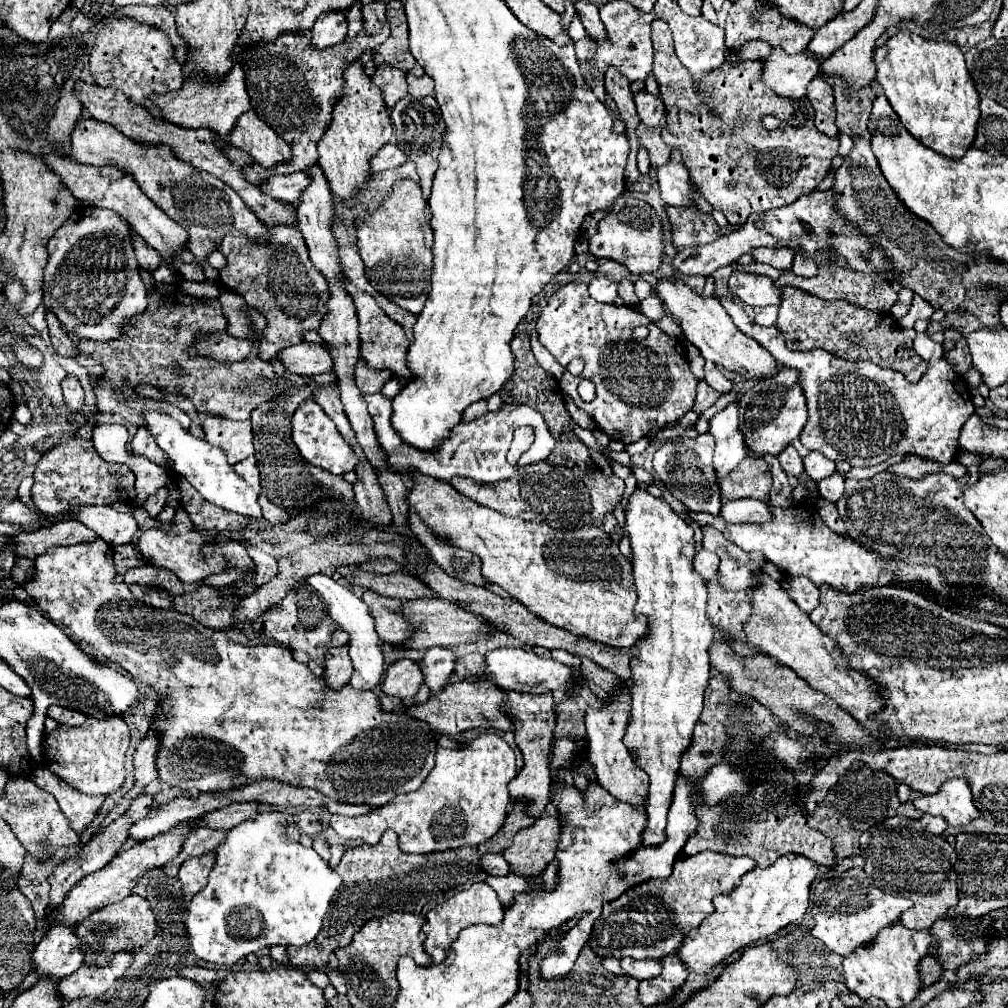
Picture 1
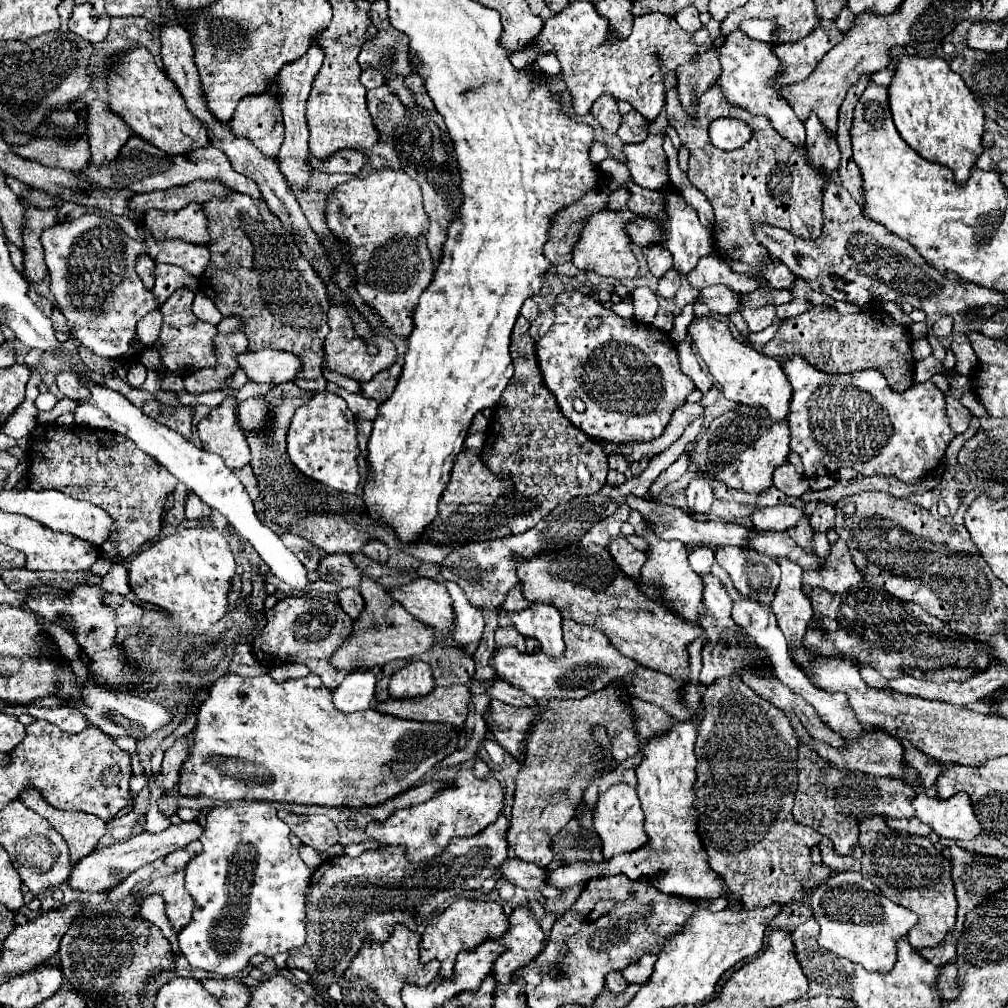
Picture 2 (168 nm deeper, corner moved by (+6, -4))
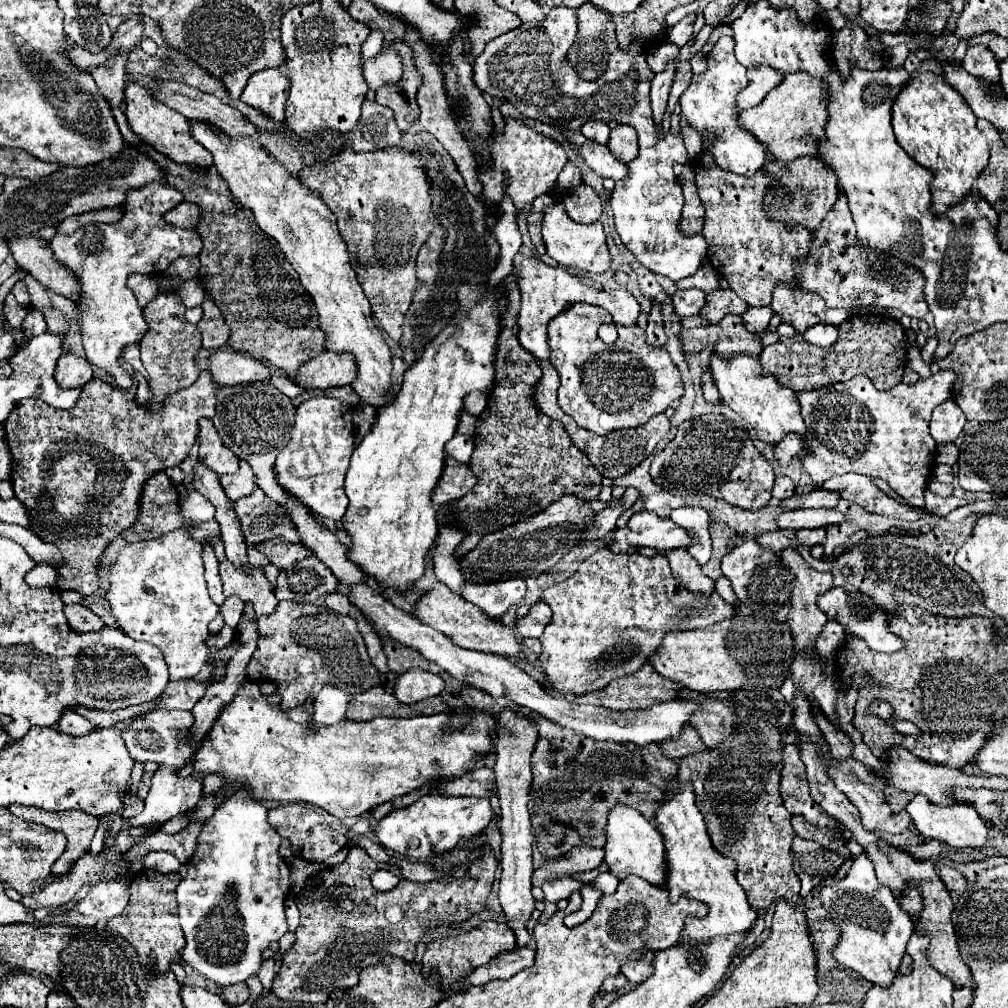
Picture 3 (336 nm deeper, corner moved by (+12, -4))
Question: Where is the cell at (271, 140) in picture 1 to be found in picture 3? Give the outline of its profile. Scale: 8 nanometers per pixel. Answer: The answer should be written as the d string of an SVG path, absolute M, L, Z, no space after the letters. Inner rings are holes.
M264 70L254 74L240 100L256 110L260 110L270 120L284 122L286 120L286 98L288 98L288 78L282 74L282 70Z

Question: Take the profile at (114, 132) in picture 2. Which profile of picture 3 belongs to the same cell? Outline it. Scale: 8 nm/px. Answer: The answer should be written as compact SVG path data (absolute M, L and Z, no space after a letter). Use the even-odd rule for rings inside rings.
M122 54L120 58L112 58L112 62L108 62L108 66L100 66L100 70L92 70L92 78L100 90L100 94L106 98L106 102L110 106L118 106L122 108L122 98L124 98L124 86L128 82L126 76L126 60L128 56Z

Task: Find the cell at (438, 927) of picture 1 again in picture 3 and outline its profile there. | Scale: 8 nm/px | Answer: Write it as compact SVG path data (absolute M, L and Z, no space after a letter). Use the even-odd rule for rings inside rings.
M486 920L456 936L438 938L438 940L432 940L430 944L426 944L422 966L424 966L424 970L436 970L440 974L440 984L444 990L458 992L458 980L464 974L472 972L476 966L488 964L500 952L514 950L514 946L516 946L516 936L514 936L512 928L508 928L504 922L500 924L494 920Z

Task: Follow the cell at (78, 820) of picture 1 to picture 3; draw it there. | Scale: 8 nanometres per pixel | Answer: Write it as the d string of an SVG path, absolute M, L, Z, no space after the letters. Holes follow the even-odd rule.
M12 804L8 808L14 816L28 820L28 822L36 822L36 824L44 824L50 830L62 832L68 840L64 854L54 862L52 866L52 874L66 874L68 866L76 860L82 858L88 850L90 850L90 842L94 838L98 820L92 818L90 814L84 814L80 810L70 810L70 812L44 812L44 810L36 810L36 808L28 808L28 806L20 806L20 804Z

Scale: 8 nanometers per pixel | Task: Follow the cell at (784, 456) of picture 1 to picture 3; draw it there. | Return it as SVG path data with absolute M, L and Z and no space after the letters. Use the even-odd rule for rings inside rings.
M776 476L776 482L774 482L774 488L772 488L772 498L776 500L784 500L784 498L790 498L794 496L794 482L792 478L788 476Z

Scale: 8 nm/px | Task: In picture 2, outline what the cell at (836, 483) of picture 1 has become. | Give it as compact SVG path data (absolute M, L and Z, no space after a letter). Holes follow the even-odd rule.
M820 502L816 506L816 510L812 512L812 518L810 518L812 530L814 532L828 532L828 530L832 530L834 528L834 514L836 514L834 506Z

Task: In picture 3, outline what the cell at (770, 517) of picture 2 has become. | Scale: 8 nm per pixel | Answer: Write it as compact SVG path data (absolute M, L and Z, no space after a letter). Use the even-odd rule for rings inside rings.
M798 508L798 510L784 510L782 514L778 514L776 524L782 532L788 532L788 530L796 532L800 528L820 528L820 526L828 526L828 524L838 524L842 520L844 520L844 516L838 514L836 510Z

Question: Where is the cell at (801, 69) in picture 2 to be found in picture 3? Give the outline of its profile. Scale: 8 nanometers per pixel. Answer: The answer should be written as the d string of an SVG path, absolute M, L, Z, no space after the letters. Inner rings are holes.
M756 64L754 68L750 68L748 70L748 86L740 92L740 98L738 98L740 110L760 104L762 98L766 98L766 94L772 88L780 86L782 80L784 80L784 74L780 70L774 70L772 66Z

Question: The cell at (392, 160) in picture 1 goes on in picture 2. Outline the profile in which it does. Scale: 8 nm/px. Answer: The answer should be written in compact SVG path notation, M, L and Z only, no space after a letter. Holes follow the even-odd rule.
M338 150L338 154L332 154L332 158L326 158L326 162L318 162L318 158L312 158L308 154L310 166L320 172L344 172L344 174L360 174L360 170L368 164L368 158L360 150Z

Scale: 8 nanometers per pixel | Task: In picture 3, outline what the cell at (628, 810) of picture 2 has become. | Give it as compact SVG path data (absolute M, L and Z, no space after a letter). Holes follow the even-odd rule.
M618 802L608 812L606 824L606 846L604 846L604 862L610 868L610 874L616 878L626 878L628 874L636 874L652 884L664 882L664 842L660 832L632 806Z

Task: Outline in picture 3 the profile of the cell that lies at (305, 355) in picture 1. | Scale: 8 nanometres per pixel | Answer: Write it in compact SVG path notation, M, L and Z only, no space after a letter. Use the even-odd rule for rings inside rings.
M218 350L210 356L210 366L214 380L220 386L234 386L234 384L250 384L250 382L264 382L270 378L272 370L264 366L260 360L242 356L240 352Z

